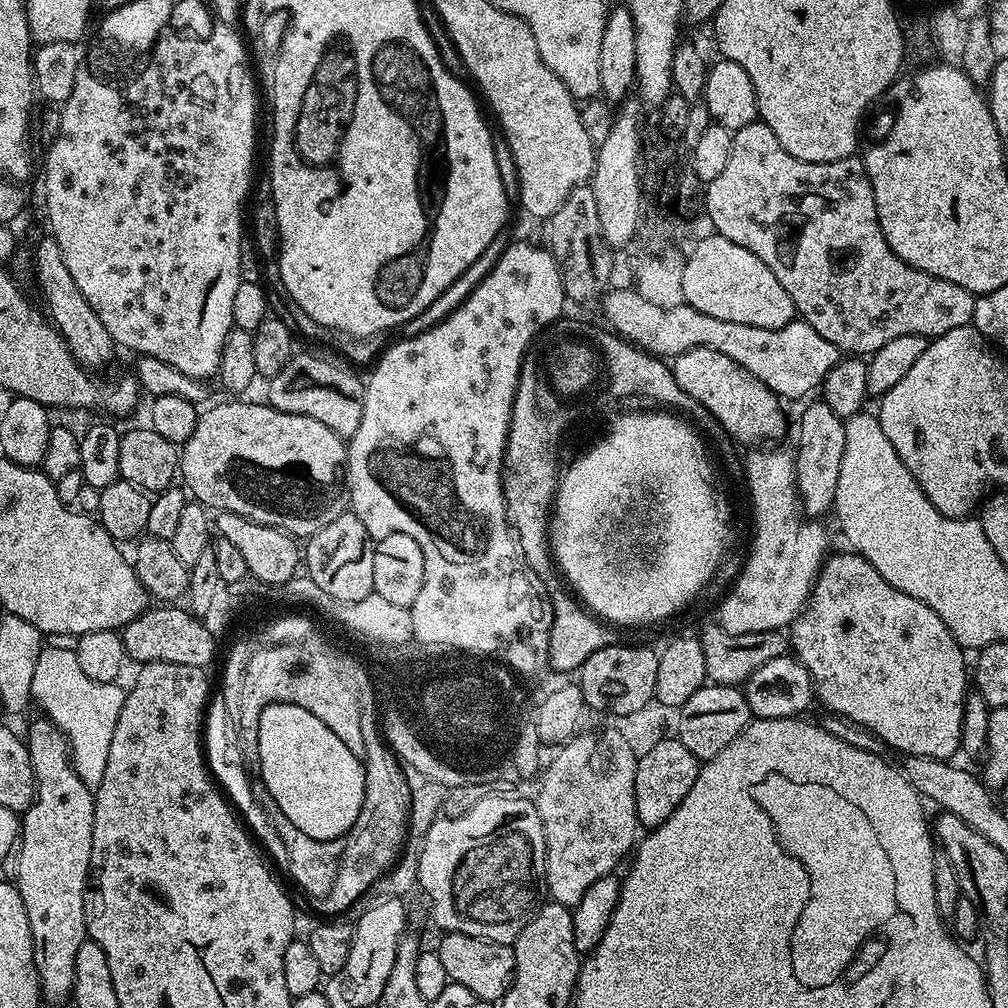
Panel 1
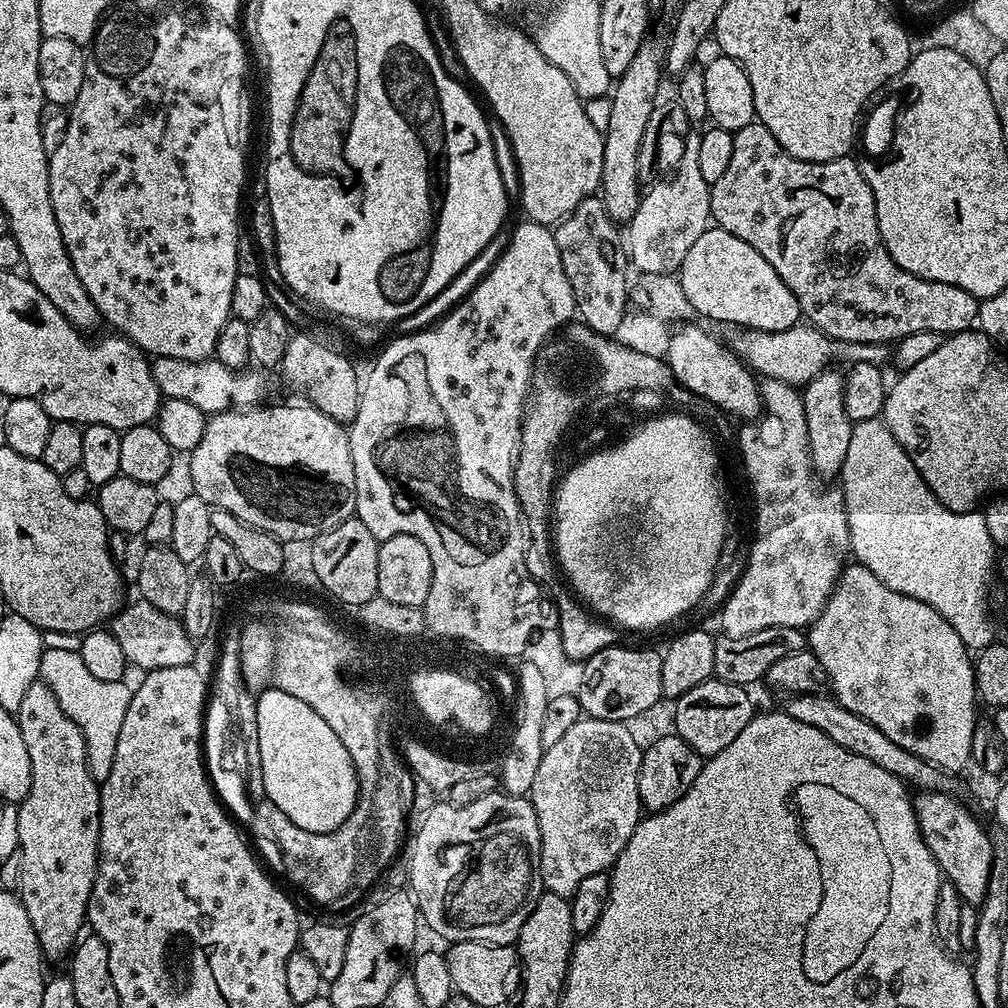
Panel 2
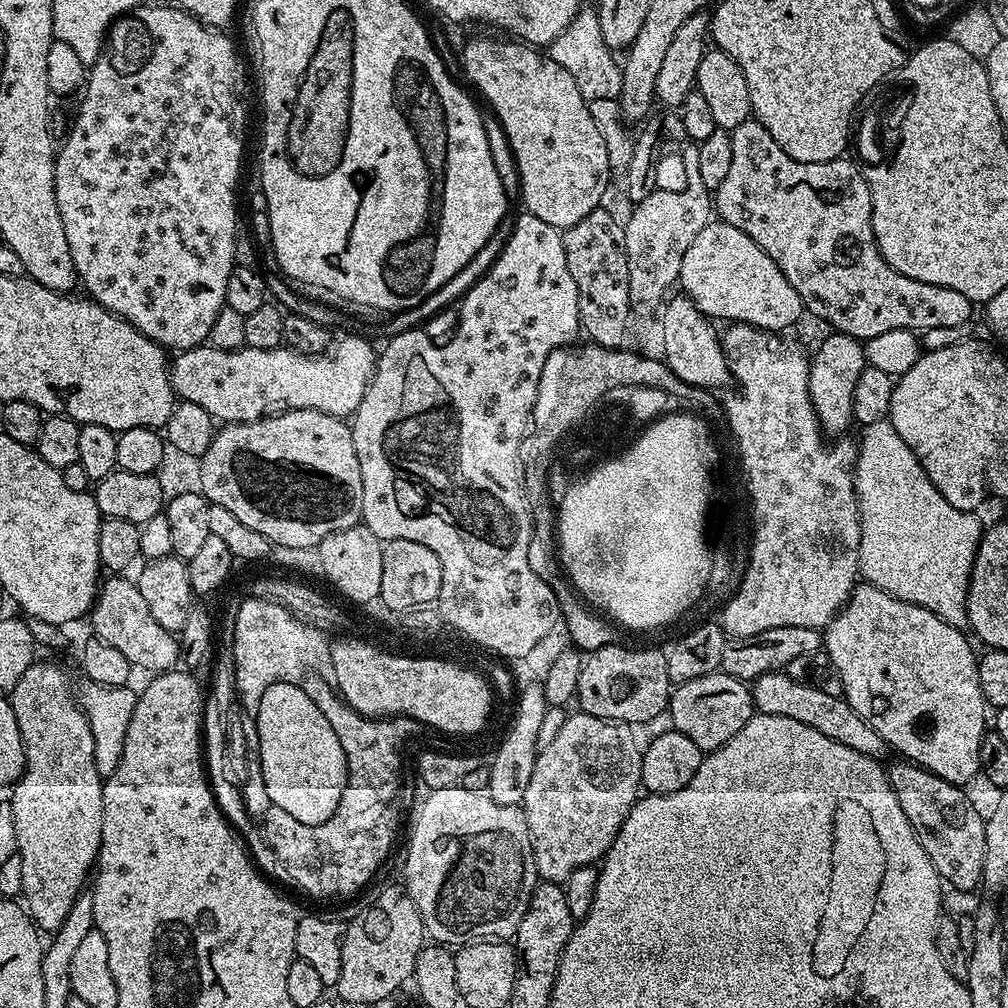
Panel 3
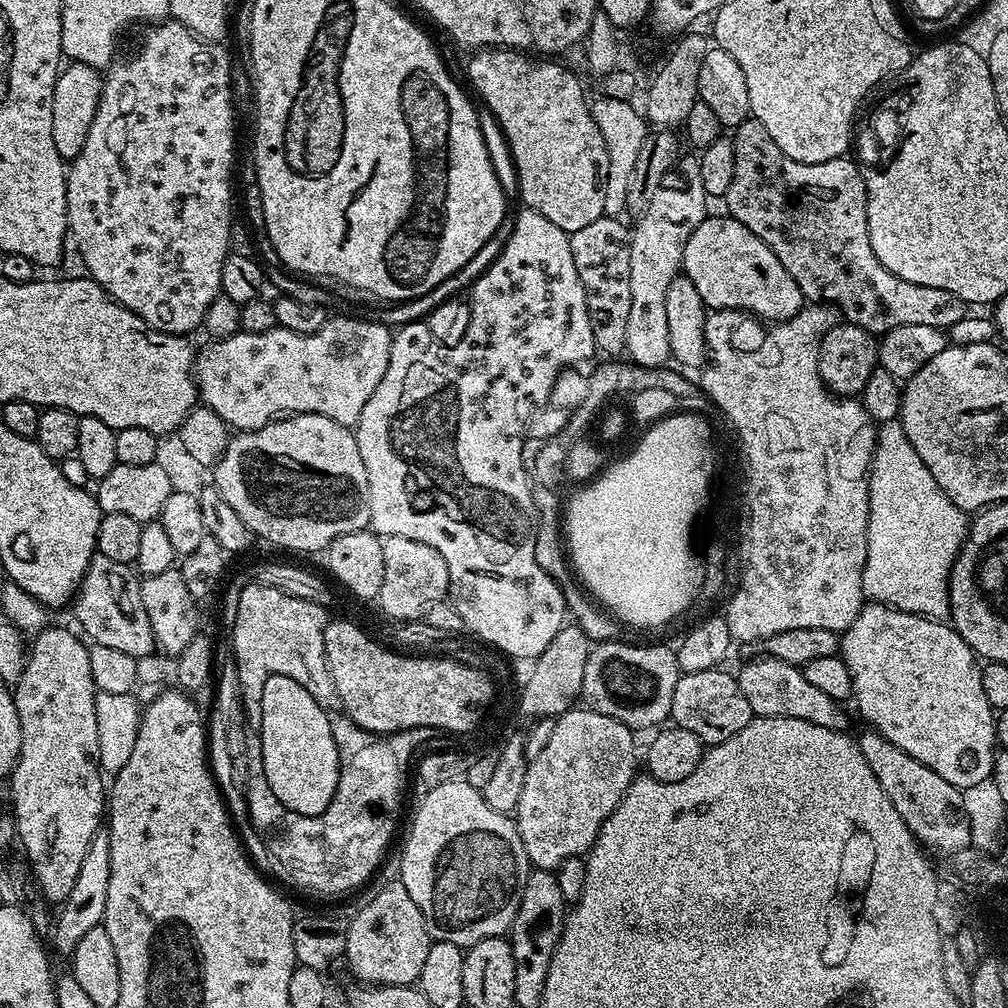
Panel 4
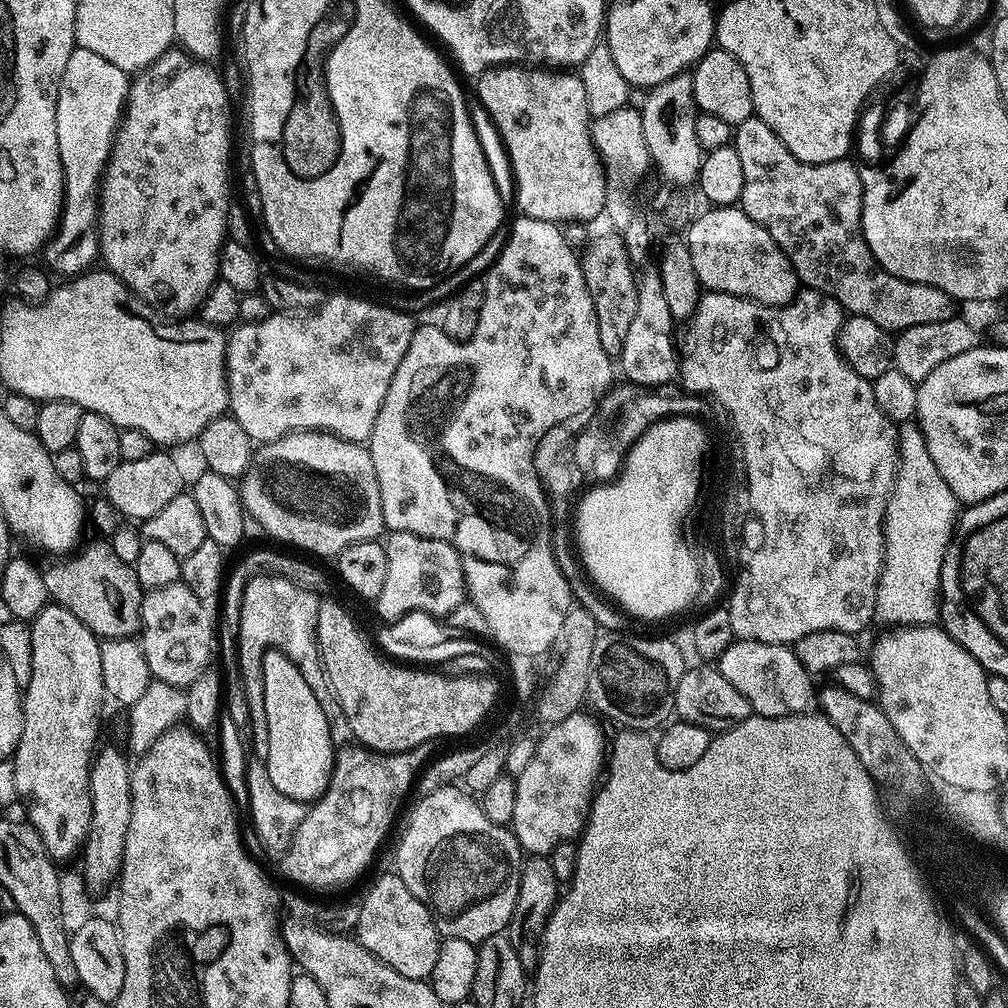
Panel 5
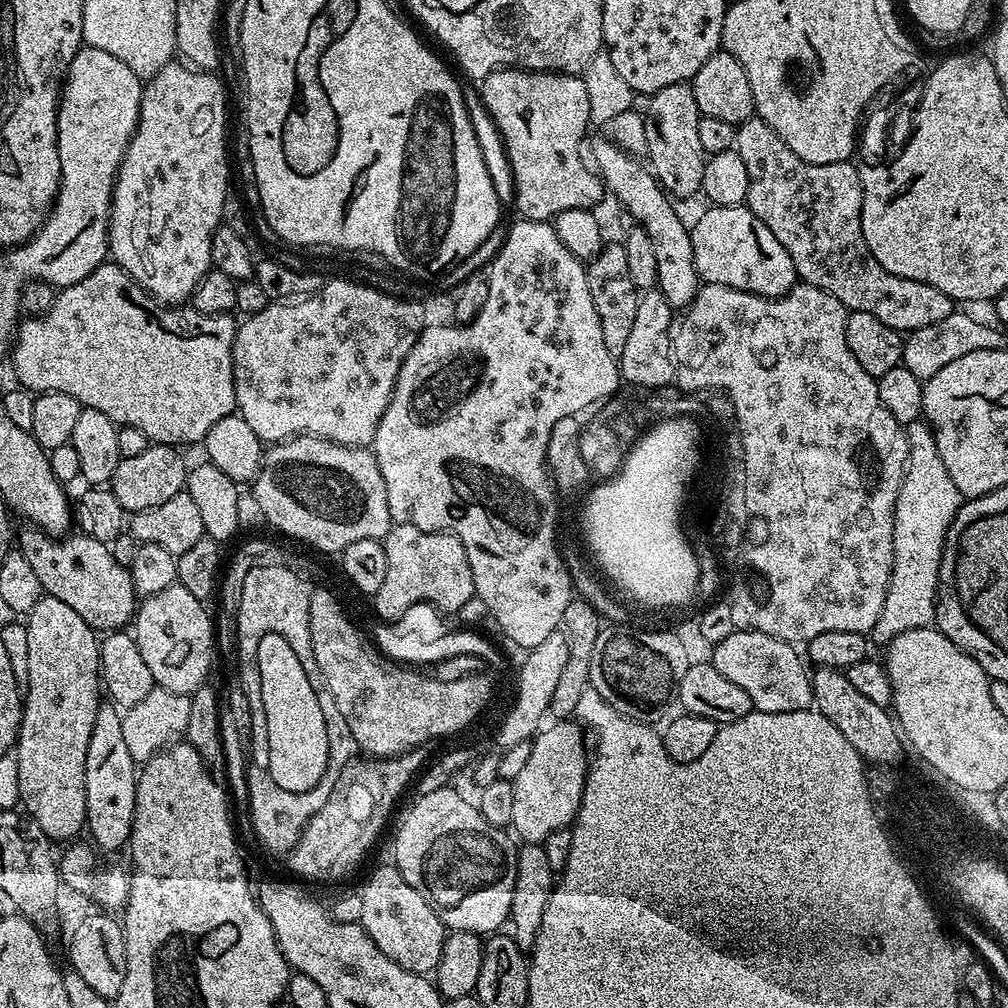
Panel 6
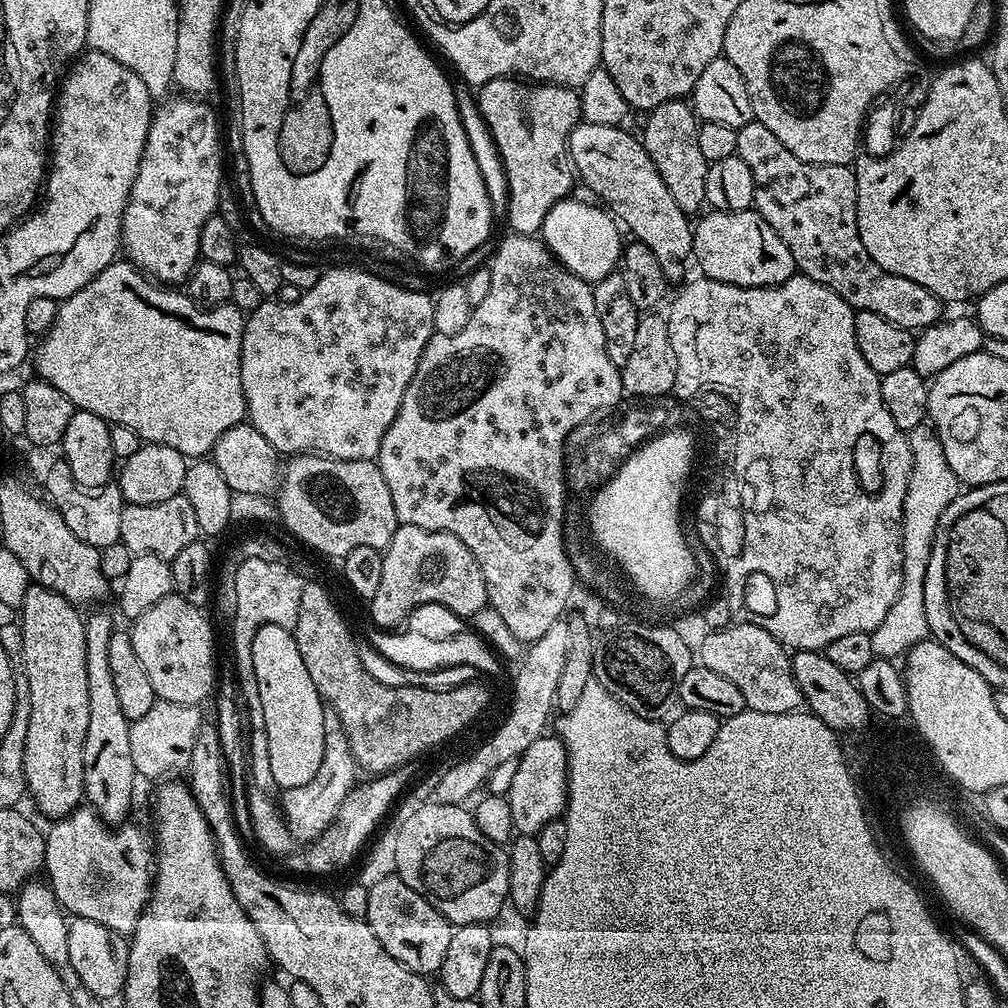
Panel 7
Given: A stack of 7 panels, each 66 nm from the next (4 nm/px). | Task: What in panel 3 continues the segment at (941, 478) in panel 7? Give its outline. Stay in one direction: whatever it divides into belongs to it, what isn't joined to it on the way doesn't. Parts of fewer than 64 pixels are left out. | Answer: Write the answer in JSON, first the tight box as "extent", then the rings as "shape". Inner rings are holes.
{"extent":[852,420,982,630],"shape":[[[879,420],[873,424],[863,425],[864,432],[858,439],[858,447],[856,450],[856,467],[852,469],[852,481],[856,487],[856,501],[858,502],[858,510],[860,511],[860,567],[859,575],[863,577],[867,583],[878,586],[878,590],[882,590],[886,594],[890,594],[894,598],[898,598],[902,602],[910,602],[922,606],[926,610],[930,610],[934,614],[938,614],[950,626],[961,630],[968,628],[968,583],[972,577],[972,567],[976,561],[976,551],[980,545],[982,535],[982,527],[980,528],[979,515],[976,512],[963,512],[954,506],[950,506],[950,502],[946,502],[946,498],[942,498],[942,494],[938,494],[938,490],[934,486],[934,482],[930,482],[930,478],[926,474],[926,470],[918,462],[918,458],[910,450],[910,446],[906,446],[906,442],[902,442],[902,437],[898,435],[898,430],[894,430],[891,420]]]}

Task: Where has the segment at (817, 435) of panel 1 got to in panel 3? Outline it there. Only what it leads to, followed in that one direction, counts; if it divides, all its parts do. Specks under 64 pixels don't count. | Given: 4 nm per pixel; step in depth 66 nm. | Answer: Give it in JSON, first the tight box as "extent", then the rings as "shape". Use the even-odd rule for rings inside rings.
{"extent":[808,331,866,438],"shape":[[[833,331],[816,348],[816,353],[811,353],[808,366],[808,389],[810,390],[810,402],[816,411],[816,417],[820,423],[820,431],[828,438],[840,438],[845,435],[848,427],[853,427],[852,403],[854,402],[854,386],[858,386],[858,378],[862,378],[866,367],[864,359],[864,345],[845,332]]]}

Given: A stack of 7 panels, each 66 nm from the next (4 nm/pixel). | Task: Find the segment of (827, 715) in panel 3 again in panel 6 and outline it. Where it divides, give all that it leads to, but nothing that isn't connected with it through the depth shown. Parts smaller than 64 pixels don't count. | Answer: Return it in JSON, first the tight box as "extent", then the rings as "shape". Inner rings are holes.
{"extent":[711,630,813,713],"shape":[[[752,630],[733,631],[720,642],[713,653],[711,663],[720,674],[742,687],[749,695],[752,707],[762,713],[792,713],[807,711],[813,705],[812,681],[808,670],[805,670],[803,657],[798,656],[797,650],[791,643],[770,637]]]}

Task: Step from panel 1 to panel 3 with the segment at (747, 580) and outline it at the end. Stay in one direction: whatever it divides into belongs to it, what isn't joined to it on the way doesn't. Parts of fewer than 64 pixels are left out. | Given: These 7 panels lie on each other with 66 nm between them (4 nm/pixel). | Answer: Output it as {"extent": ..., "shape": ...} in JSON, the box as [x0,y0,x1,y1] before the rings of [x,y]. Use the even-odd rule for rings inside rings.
{"extent":[722,323,860,630],"shape":[[[733,323],[728,333],[723,333],[722,343],[724,346],[724,355],[728,357],[728,368],[732,372],[732,379],[735,387],[740,387],[740,396],[732,396],[726,400],[726,424],[735,426],[737,437],[740,437],[743,443],[743,452],[745,464],[748,466],[748,472],[752,480],[752,493],[756,496],[756,520],[757,536],[755,559],[750,565],[752,572],[746,568],[742,574],[748,577],[748,584],[743,584],[744,592],[739,592],[740,596],[731,593],[729,604],[724,608],[724,617],[722,618],[723,628],[763,628],[770,630],[778,626],[810,626],[811,628],[825,627],[829,621],[840,613],[848,597],[852,595],[852,589],[858,583],[858,569],[860,567],[860,511],[856,501],[856,487],[852,481],[852,469],[856,467],[857,445],[848,441],[848,438],[840,438],[835,442],[826,442],[826,437],[820,431],[820,423],[816,417],[814,406],[810,402],[810,390],[808,389],[808,366],[809,357],[804,356],[804,352],[792,340],[783,340],[785,337],[780,334],[765,332],[759,328],[752,327],[751,324]]]}

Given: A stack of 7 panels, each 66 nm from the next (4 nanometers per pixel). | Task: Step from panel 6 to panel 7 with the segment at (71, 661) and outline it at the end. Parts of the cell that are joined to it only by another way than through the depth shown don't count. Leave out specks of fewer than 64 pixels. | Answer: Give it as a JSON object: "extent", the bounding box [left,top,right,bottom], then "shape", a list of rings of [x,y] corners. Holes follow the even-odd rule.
{"extent":[18,586,90,822],"shape":[[[32,586],[25,596],[22,611],[18,616],[18,623],[22,630],[23,657],[25,659],[25,672],[30,684],[30,703],[33,710],[30,711],[30,722],[27,727],[25,744],[25,786],[27,795],[36,803],[36,808],[44,816],[49,816],[49,821],[57,822],[71,815],[72,811],[81,807],[85,799],[84,794],[84,747],[86,746],[86,726],[90,723],[90,686],[86,684],[86,634],[84,633],[85,617],[79,616],[77,605],[71,604],[67,598],[52,592],[49,588]]]}

